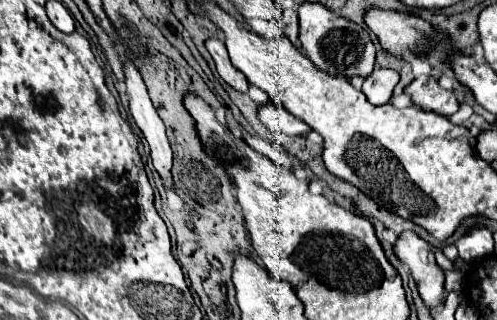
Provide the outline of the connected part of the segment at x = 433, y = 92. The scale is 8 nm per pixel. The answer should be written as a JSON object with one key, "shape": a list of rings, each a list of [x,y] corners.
{"shape":[[[418,76],[412,84],[404,88],[404,92],[410,96],[414,106],[420,106],[422,110],[432,110],[442,116],[452,116],[460,108],[454,92],[440,88],[434,76]]]}

